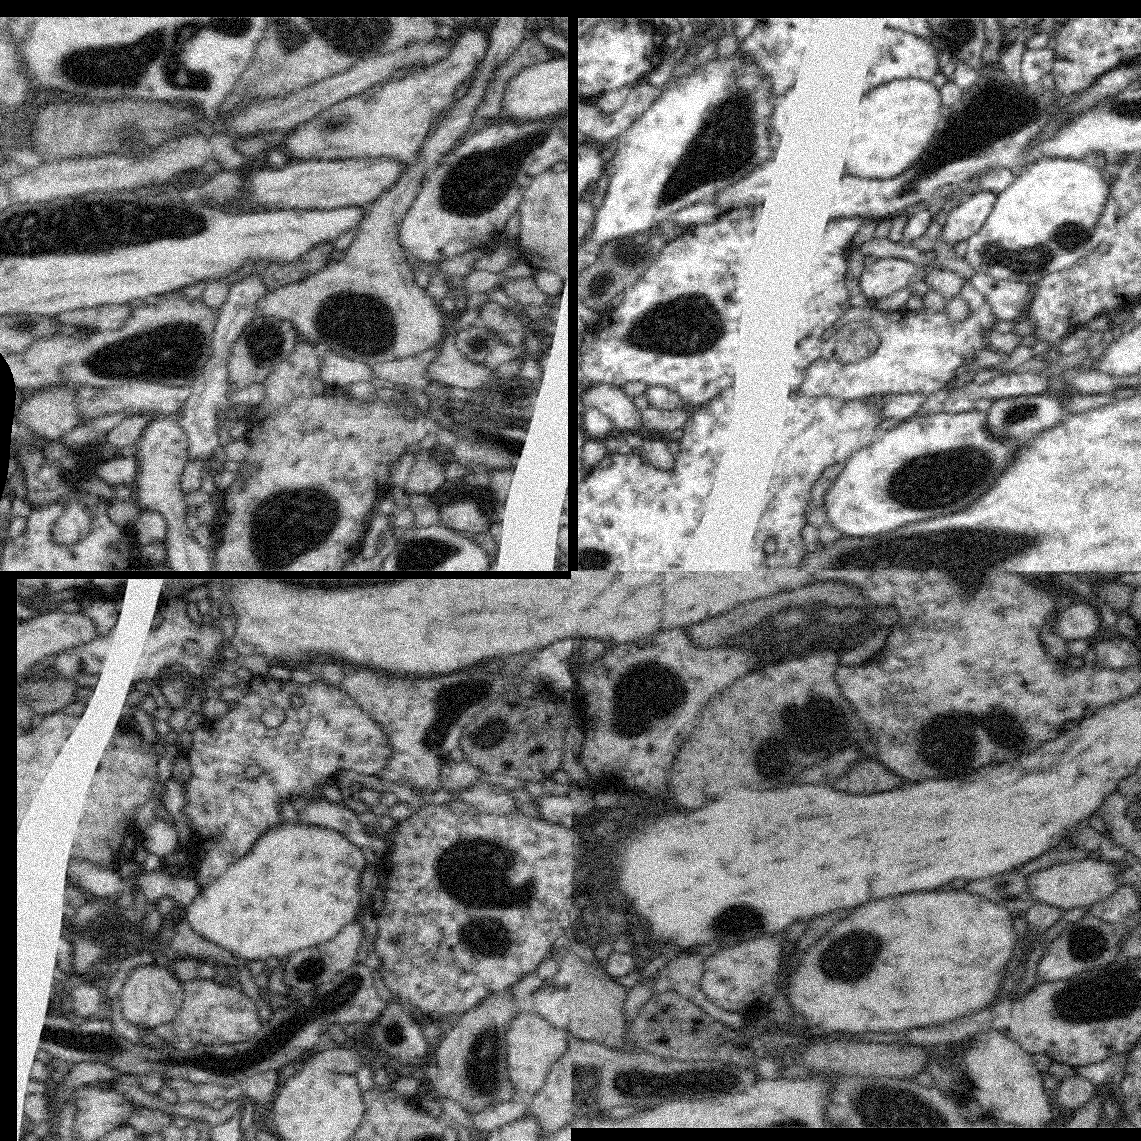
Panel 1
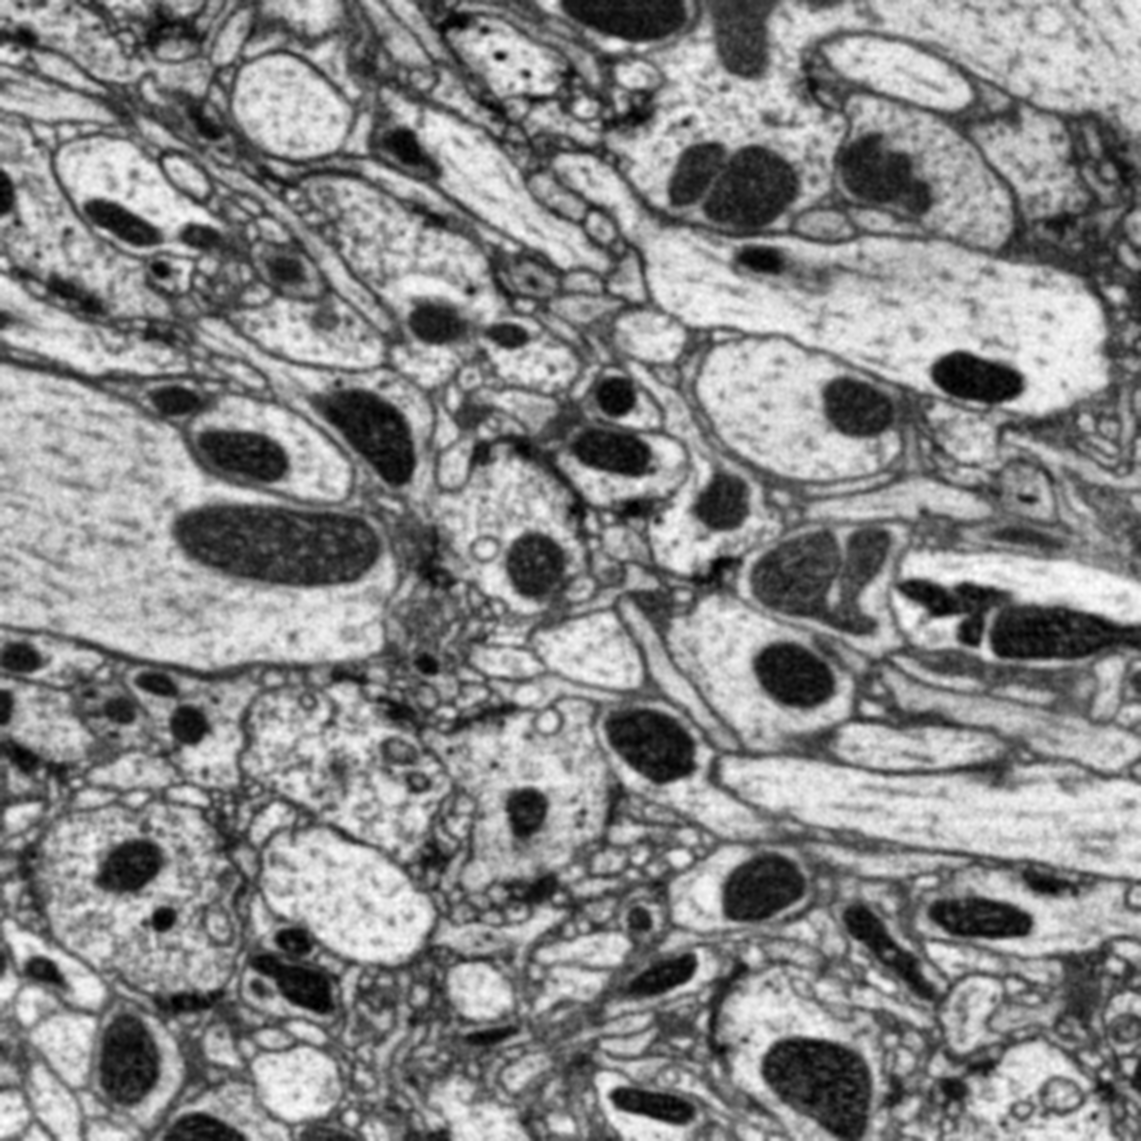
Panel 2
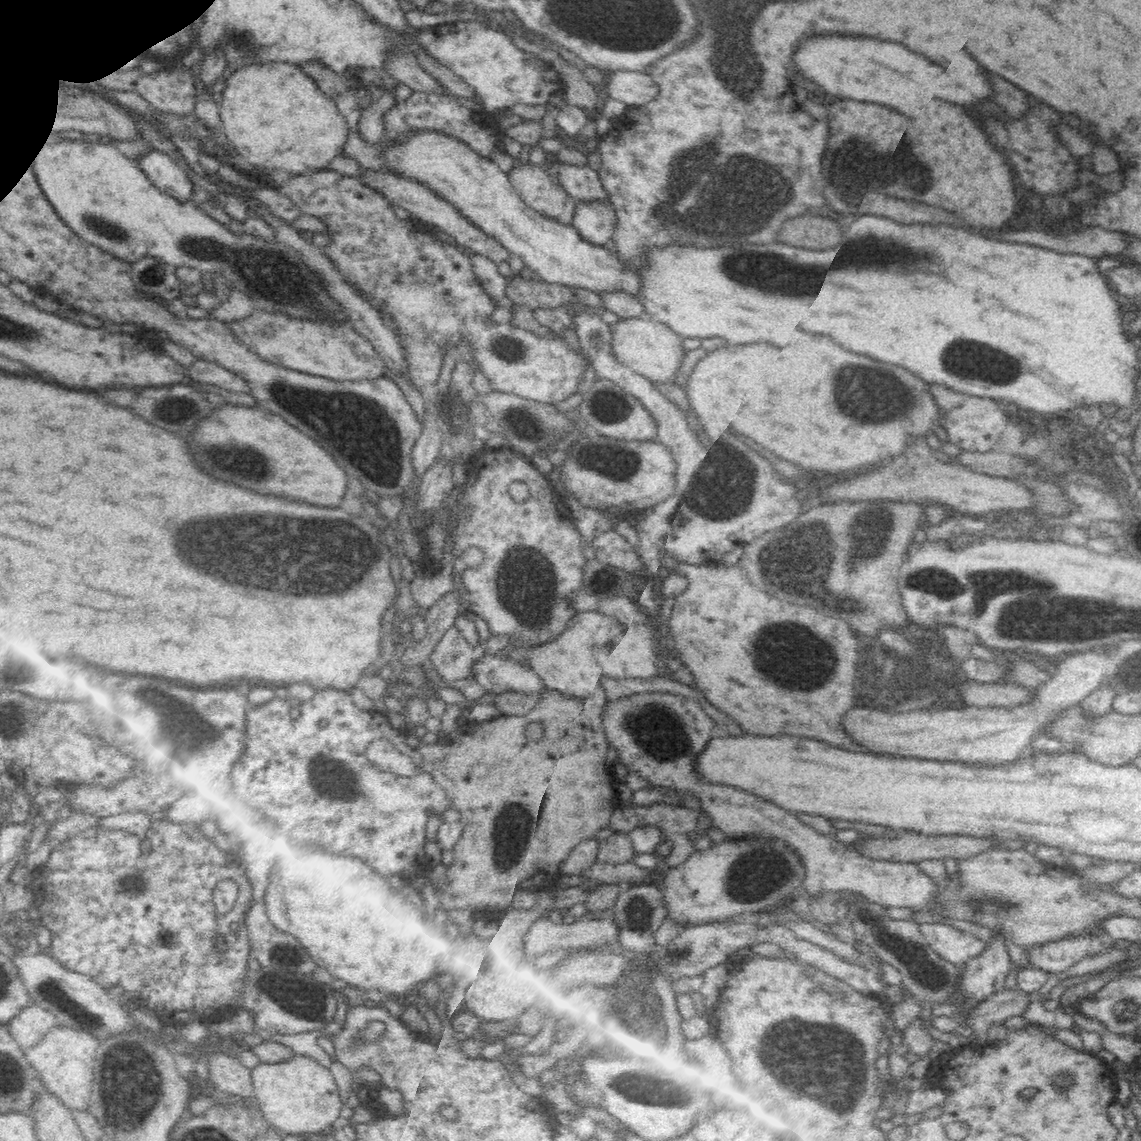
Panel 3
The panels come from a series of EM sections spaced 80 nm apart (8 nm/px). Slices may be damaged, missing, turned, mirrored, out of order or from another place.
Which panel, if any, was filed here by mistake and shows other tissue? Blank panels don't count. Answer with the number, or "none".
none

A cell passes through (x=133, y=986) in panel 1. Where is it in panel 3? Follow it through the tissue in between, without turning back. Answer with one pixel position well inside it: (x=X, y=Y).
(x=495, y=989)

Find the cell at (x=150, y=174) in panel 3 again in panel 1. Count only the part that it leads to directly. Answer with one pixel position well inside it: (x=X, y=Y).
(x=966, y=219)

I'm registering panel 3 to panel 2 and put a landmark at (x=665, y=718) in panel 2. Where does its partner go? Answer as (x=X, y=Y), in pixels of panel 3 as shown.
(x=665, y=702)

